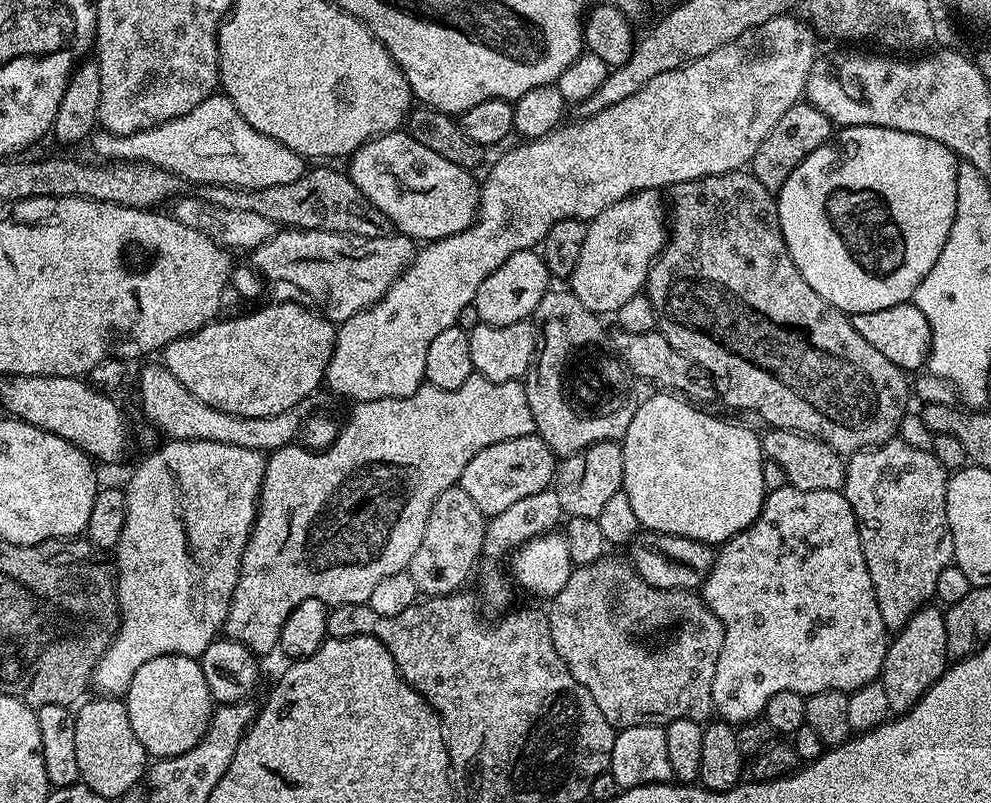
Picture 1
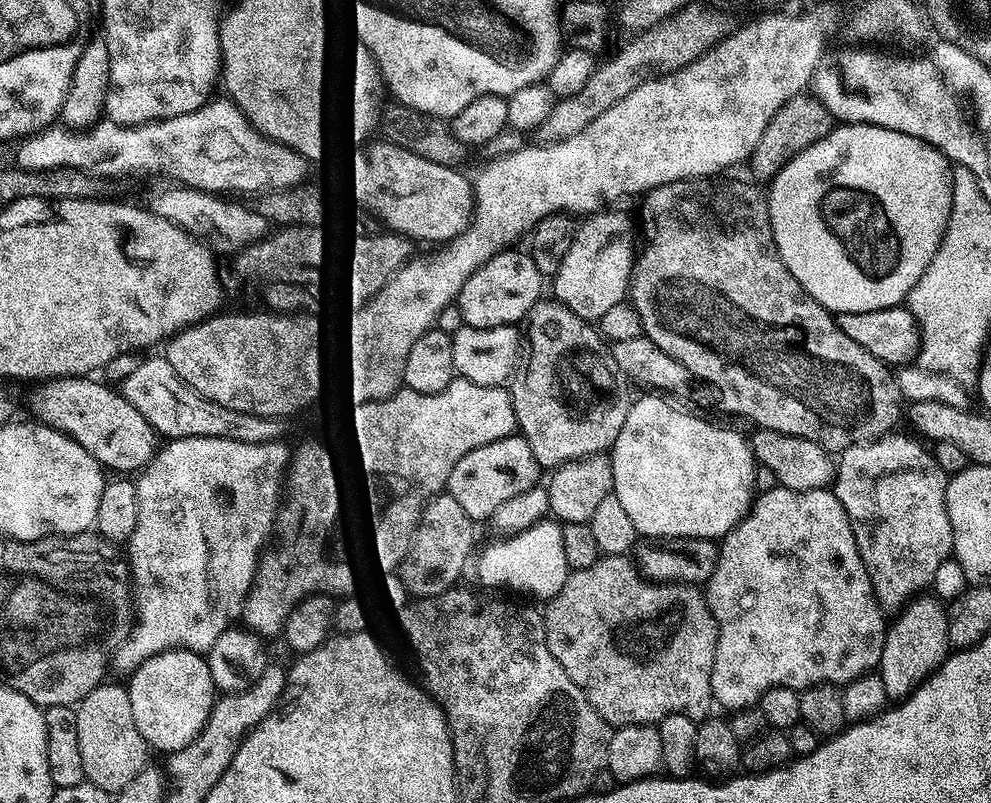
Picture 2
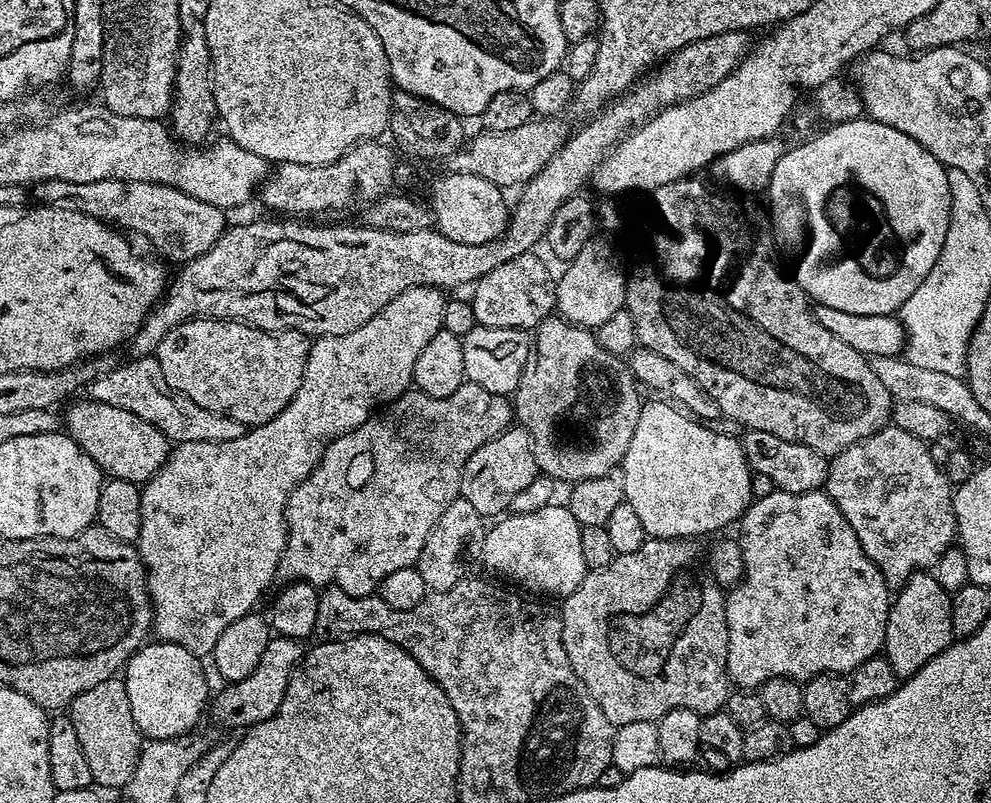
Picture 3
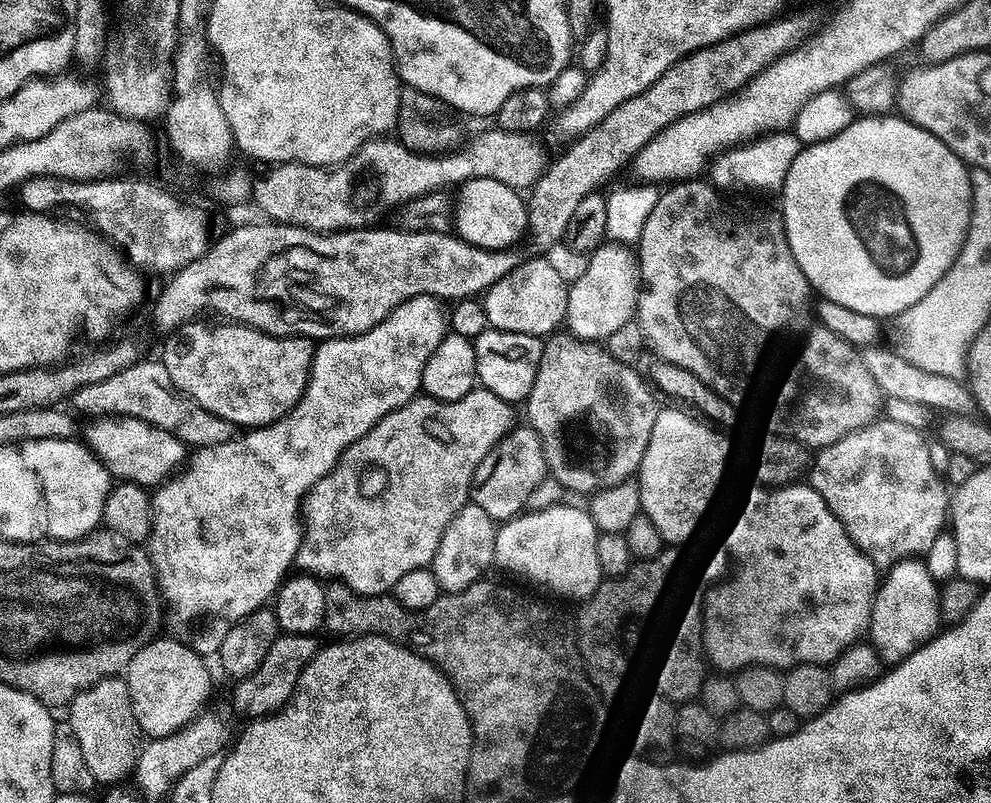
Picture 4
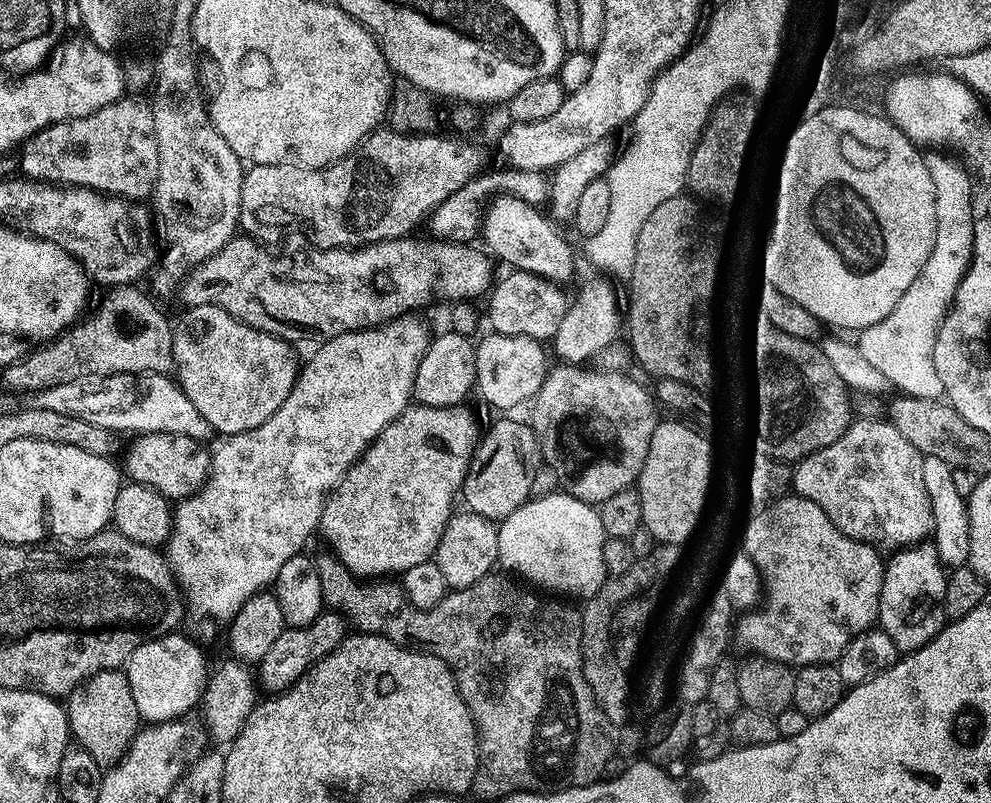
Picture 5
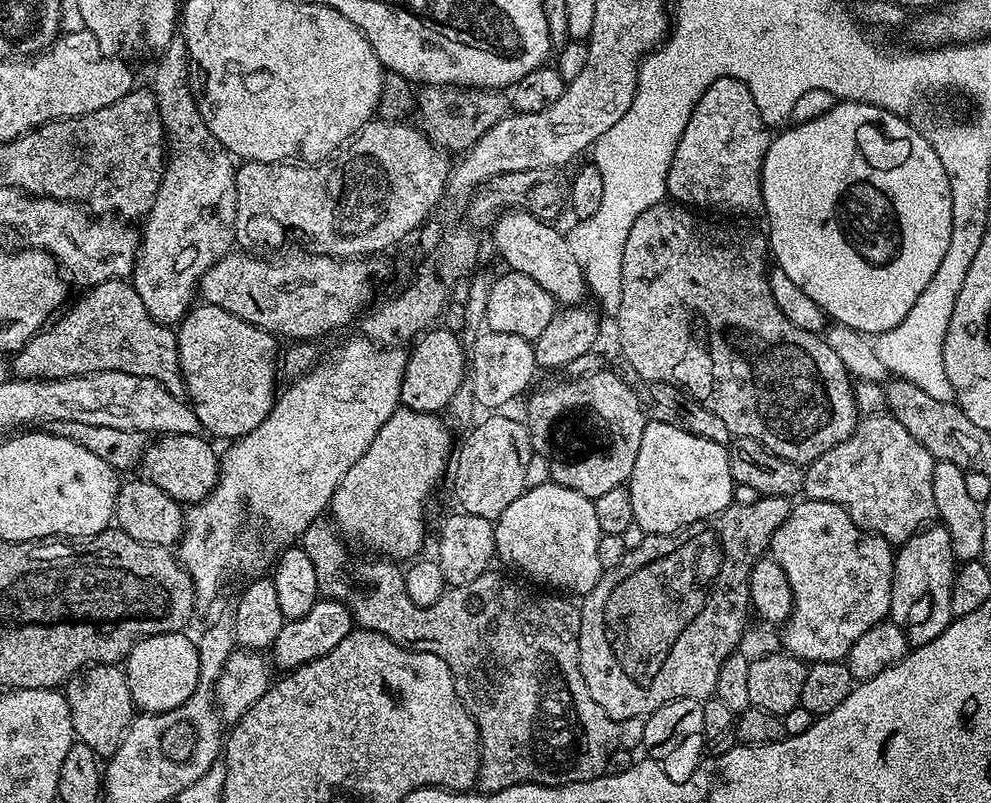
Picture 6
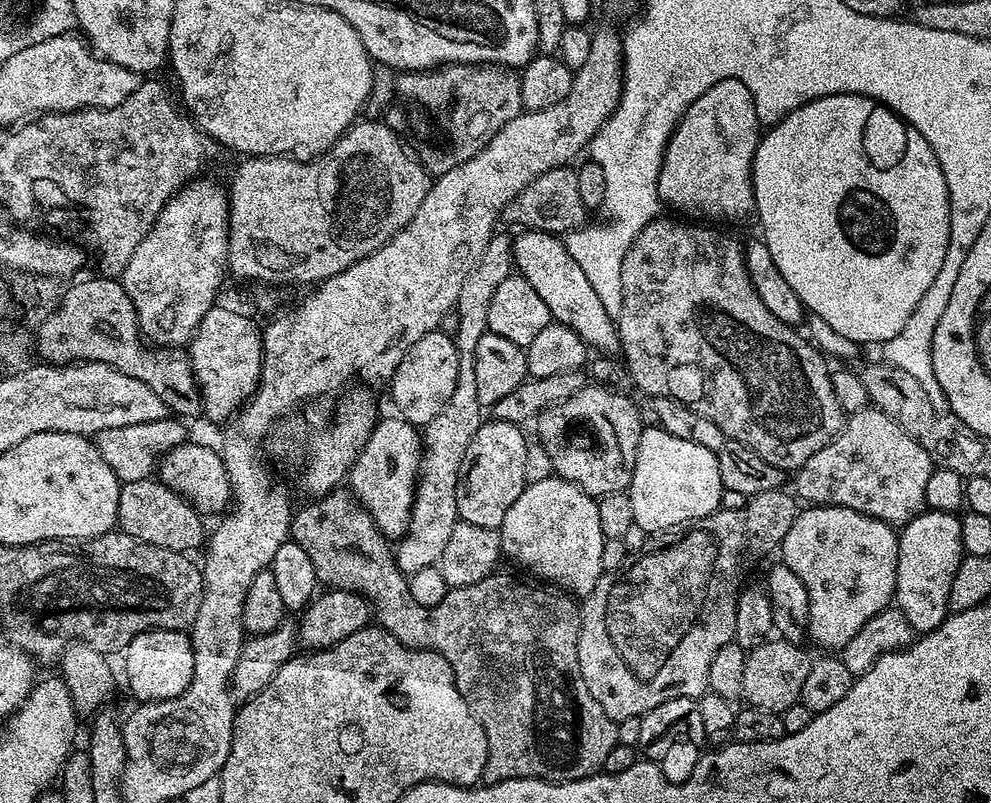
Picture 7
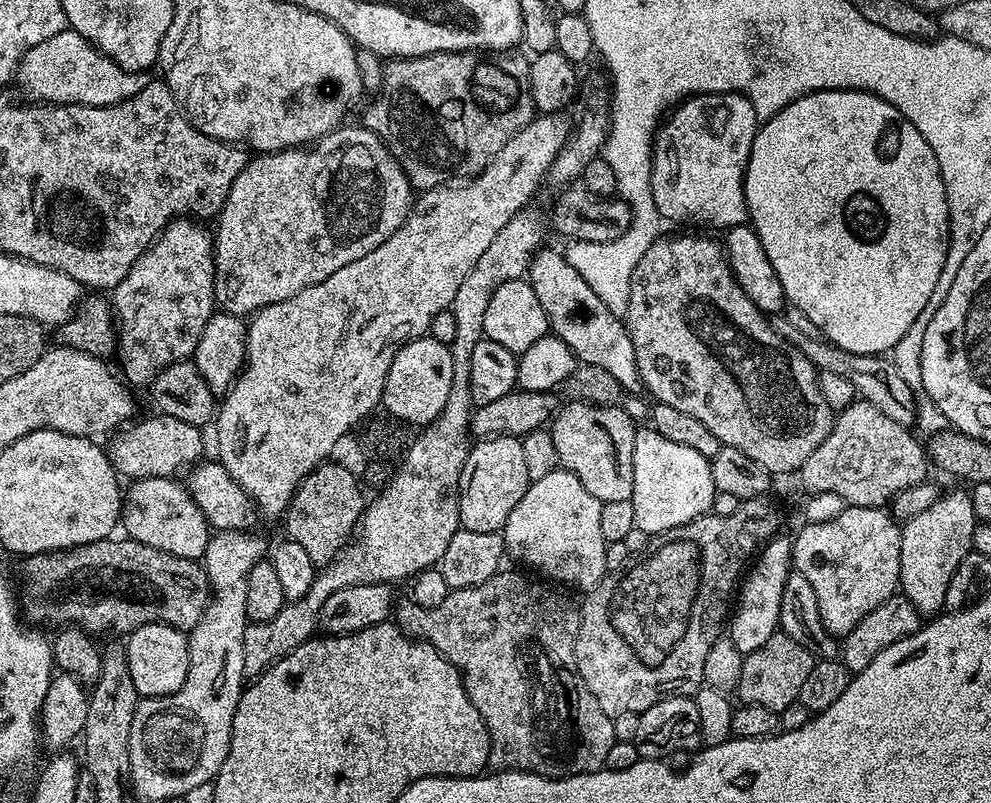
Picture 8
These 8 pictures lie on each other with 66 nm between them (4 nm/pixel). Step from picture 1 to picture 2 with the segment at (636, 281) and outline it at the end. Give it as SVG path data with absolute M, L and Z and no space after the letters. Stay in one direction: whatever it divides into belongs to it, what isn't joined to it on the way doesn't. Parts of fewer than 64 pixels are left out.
M596 214L579 225L576 236L572 239L564 256L559 257L556 268L556 277L551 277L550 288L554 293L555 299L565 304L574 314L578 314L589 322L599 321L610 306L618 306L625 303L626 297L630 292L630 281L632 279L632 269L634 267L634 253L637 251L638 244L632 241L632 228L628 224L623 224L620 220L607 220L604 214Z

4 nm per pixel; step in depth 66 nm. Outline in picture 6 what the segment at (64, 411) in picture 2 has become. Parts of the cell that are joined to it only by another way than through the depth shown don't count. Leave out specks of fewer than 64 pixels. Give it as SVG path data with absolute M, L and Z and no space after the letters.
M160 434L153 440L156 441L151 441L140 455L139 475L158 486L158 490L166 490L181 505L191 506L206 499L220 478L220 456L207 444L209 441L203 435L190 434Z

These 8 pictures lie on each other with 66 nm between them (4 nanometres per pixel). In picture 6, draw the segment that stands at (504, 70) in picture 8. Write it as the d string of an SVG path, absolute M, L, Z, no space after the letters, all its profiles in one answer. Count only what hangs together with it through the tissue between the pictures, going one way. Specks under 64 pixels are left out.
M424 86L419 89L416 108L420 121L418 127L437 148L445 153L464 154L499 120L509 115L510 100L500 90L469 90L455 86Z

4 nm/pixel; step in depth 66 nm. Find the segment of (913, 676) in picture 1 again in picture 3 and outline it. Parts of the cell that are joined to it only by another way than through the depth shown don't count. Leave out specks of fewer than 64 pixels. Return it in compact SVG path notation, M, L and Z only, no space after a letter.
M913 571L908 578L904 592L898 600L893 599L887 609L882 649L890 667L900 678L907 678L917 672L925 662L944 651L954 638L949 593L936 581L935 575L927 571Z

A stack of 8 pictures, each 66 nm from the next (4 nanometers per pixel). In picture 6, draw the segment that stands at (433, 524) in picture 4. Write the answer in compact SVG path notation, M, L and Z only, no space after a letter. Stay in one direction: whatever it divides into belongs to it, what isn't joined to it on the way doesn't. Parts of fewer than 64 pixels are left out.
M403 406L397 408L380 427L362 458L346 470L346 478L342 478L338 490L332 495L330 520L349 541L357 540L370 551L377 552L380 555L377 557L392 562L408 562L419 553L416 551L424 544L424 507L428 504L428 495L443 478L452 456L452 432L440 419L434 412L415 412Z

